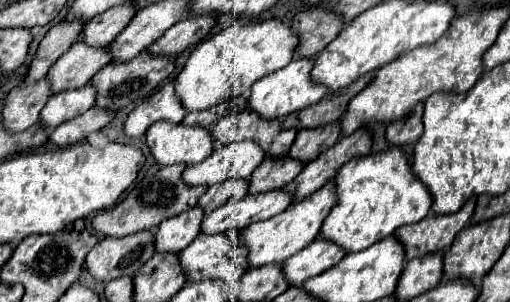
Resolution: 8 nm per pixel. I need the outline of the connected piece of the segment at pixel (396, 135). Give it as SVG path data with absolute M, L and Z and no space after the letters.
M418 104L404 122L392 122L392 126L388 126L388 130L386 130L386 140L392 146L416 144L420 140L420 136L424 134L422 110L424 110L424 106Z

